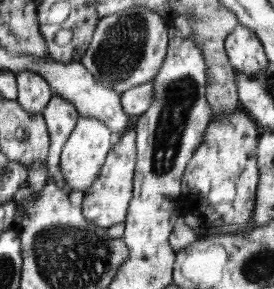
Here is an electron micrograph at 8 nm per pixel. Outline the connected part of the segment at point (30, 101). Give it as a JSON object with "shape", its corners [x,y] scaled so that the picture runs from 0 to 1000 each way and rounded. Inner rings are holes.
{"shape":[[[95,242],[66,249],[66,339],[58,349],[106,394],[153,394],[172,356],[193,339],[193,311],[182,291],[142,253]]]}

